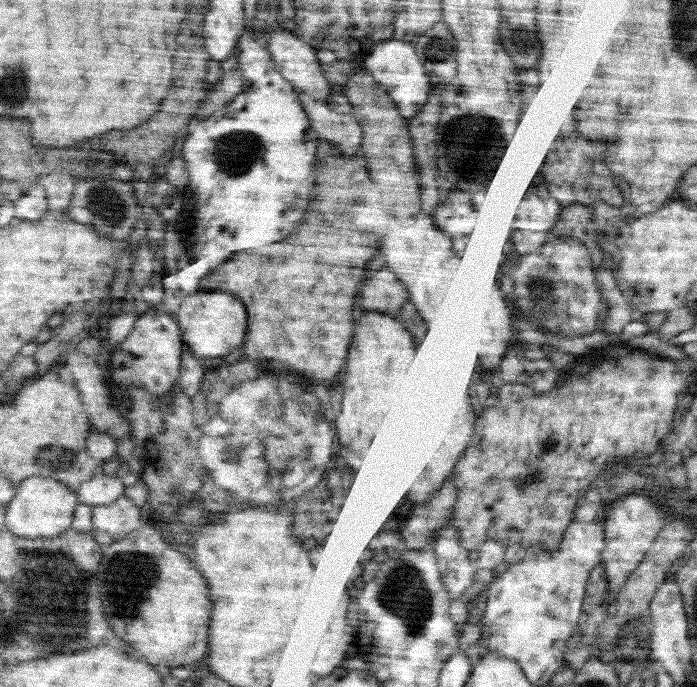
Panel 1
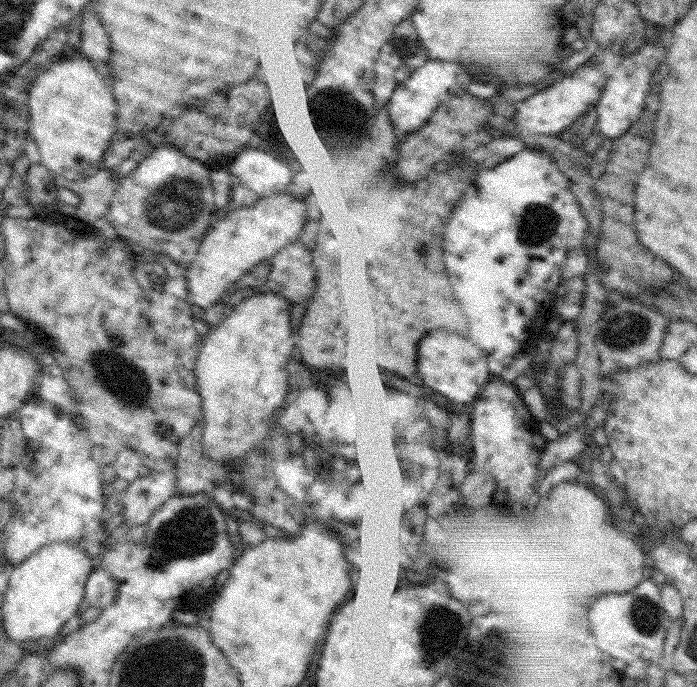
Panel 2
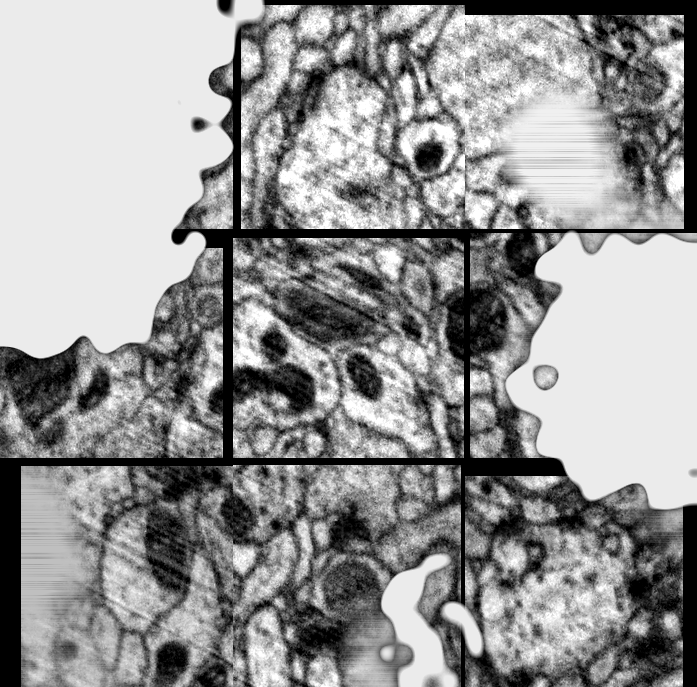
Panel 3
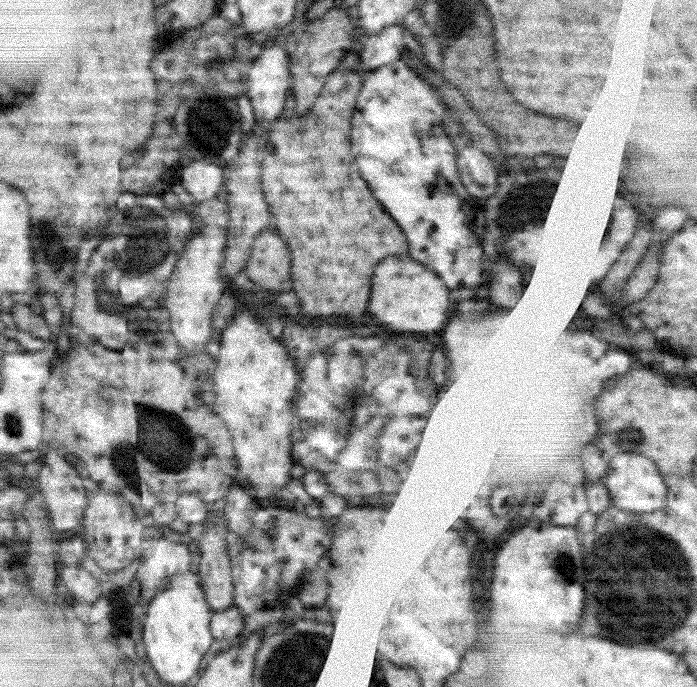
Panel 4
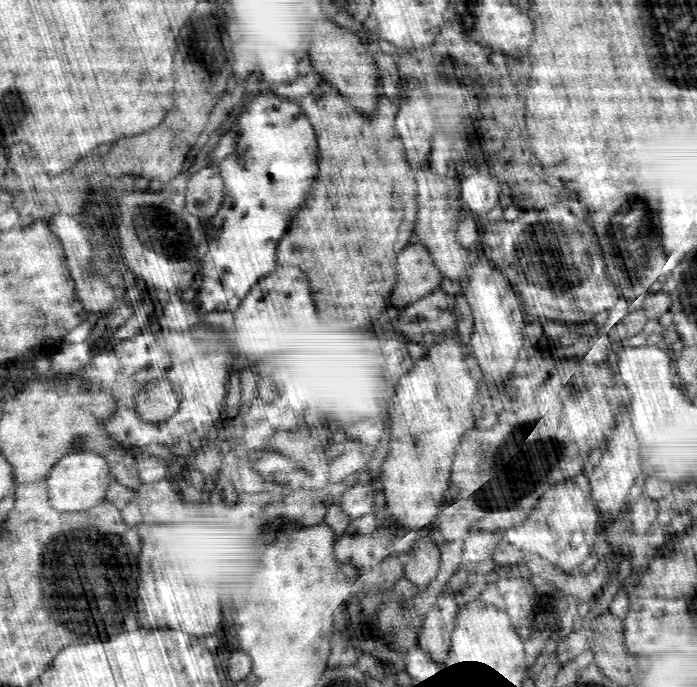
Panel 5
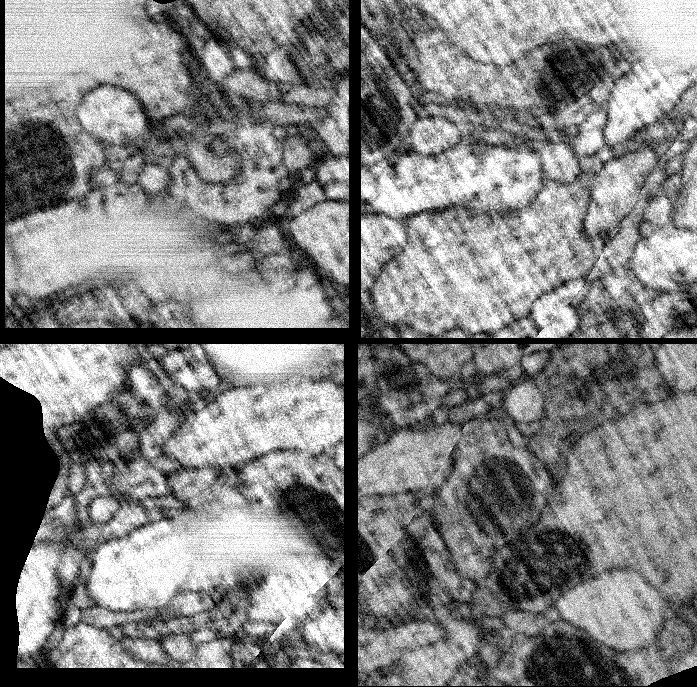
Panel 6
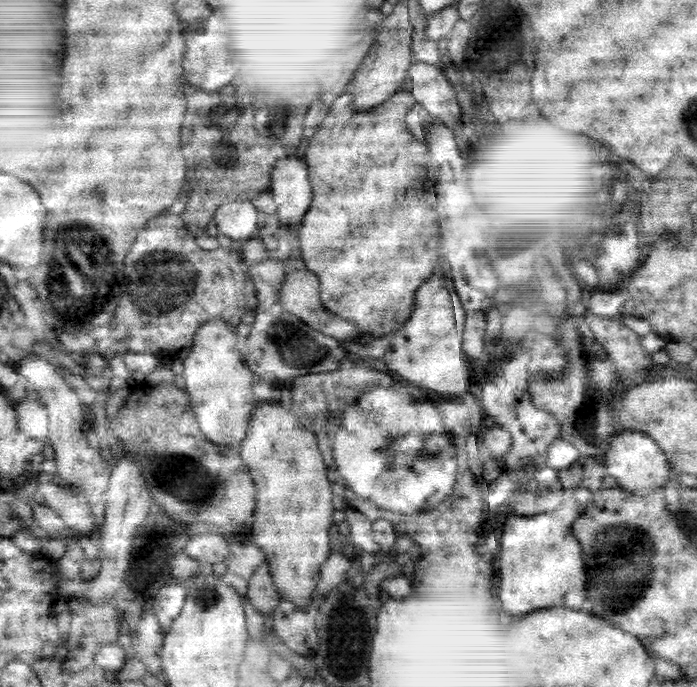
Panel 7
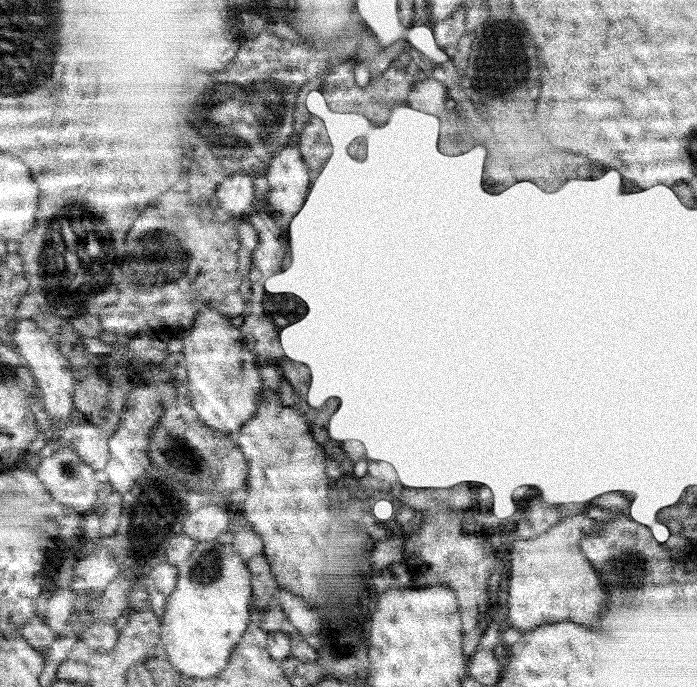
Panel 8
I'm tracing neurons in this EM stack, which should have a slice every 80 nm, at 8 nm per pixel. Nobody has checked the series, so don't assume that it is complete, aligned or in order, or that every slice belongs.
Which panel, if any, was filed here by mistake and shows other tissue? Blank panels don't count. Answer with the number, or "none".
3

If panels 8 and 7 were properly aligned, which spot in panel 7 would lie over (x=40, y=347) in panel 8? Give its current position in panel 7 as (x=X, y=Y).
(x=43, y=367)

